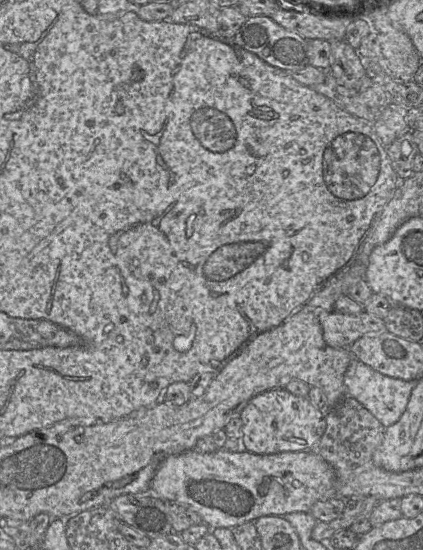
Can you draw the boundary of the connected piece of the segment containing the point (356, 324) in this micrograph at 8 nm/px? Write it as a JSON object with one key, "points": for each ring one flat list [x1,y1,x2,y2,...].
{"points":[[321,311,318,319,325,343,333,348,349,348,359,338,387,331,382,318,365,311,356,315]]}

